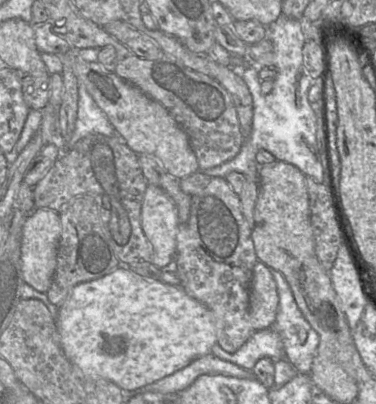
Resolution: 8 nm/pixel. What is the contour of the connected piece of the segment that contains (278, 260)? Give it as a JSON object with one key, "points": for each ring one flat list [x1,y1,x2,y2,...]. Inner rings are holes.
{"points":[[281,160,262,165,254,220,251,237,258,260,284,275,299,310,318,336,331,326,346,323,349,328,330,271,324,269,315,253,306,175]]}

